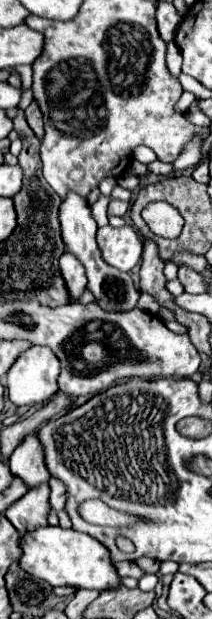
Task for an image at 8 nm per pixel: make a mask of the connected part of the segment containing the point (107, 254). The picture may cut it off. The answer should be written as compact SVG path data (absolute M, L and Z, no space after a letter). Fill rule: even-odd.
M124 225L120 229L116 227L100 227L98 229L98 247L102 253L102 259L120 269L120 271L130 271L134 265L138 265L142 257L142 241L140 235Z

